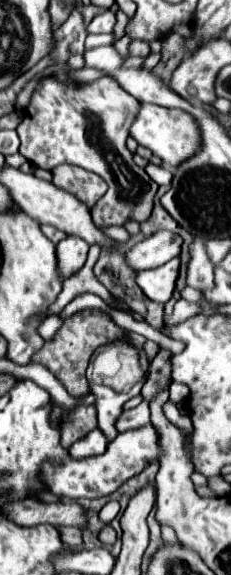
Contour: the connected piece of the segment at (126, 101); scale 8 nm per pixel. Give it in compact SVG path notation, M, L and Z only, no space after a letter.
M110 76L98 78L80 88L64 86L54 78L44 78L32 94L22 122L16 128L20 154L44 170L52 170L66 162L102 176L108 184L104 204L90 208L92 220L100 228L124 226L128 220L142 224L152 214L158 184L134 164L132 152L126 148L128 130L138 108L140 102Z

